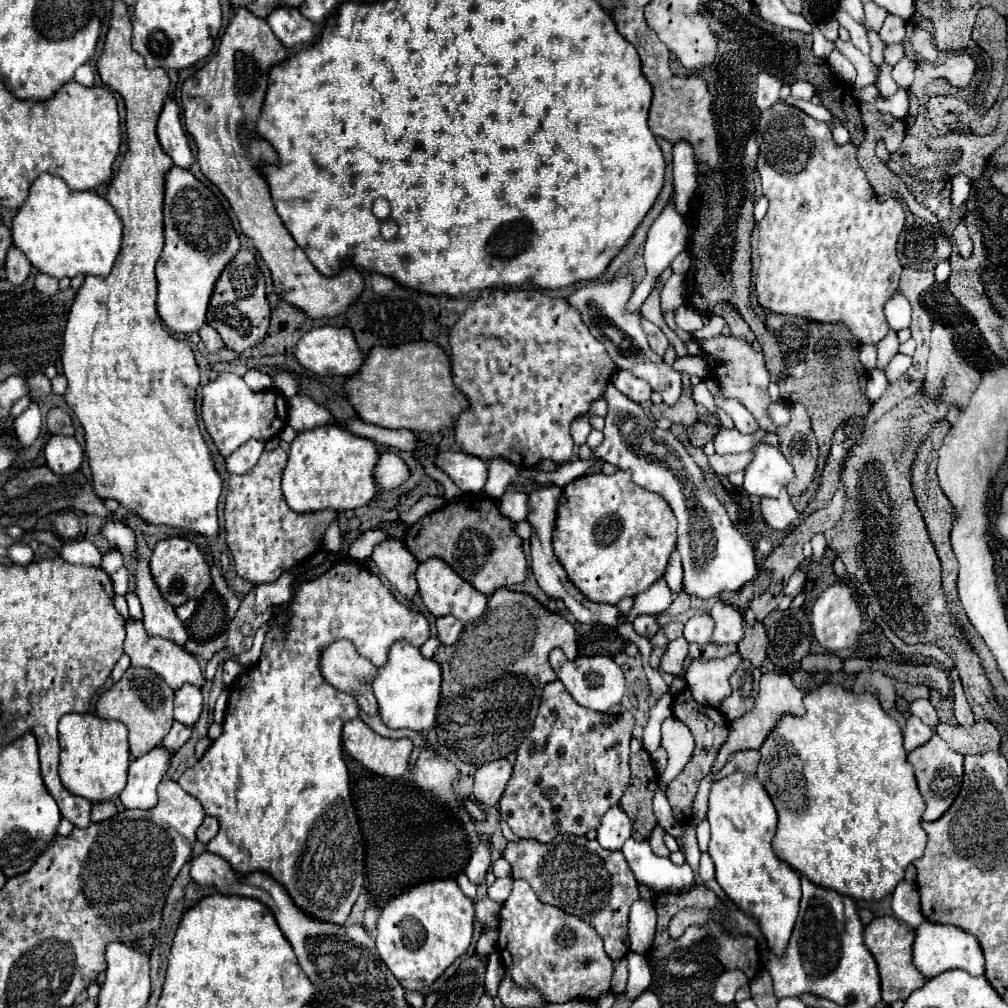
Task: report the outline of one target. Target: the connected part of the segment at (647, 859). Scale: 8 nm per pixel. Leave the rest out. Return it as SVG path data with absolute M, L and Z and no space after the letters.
M628 838L626 844L622 846L622 854L624 854L626 864L630 866L632 874L636 876L636 880L642 882L642 884L646 884L646 886L650 886L650 888L654 888L654 890L660 892L660 894L664 894L664 892L674 892L674 894L680 894L680 892L682 892L682 894L684 894L684 892L690 892L690 890L698 884L698 880L704 880L704 882L714 880L714 864L712 864L712 858L710 858L708 852L704 852L704 854L700 856L698 874L696 874L694 868L692 868L690 864L686 864L686 862L684 862L682 866L678 866L678 864L674 864L670 858L660 858L660 856L656 856L656 854L650 850L650 846L648 846L646 840L638 842L638 840L634 840L634 838Z

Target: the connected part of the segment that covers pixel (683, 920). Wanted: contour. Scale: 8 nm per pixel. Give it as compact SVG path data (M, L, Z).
M682 910L682 912L678 912L678 914L672 918L668 930L670 930L670 934L672 934L674 938L678 938L680 932L684 932L686 926L690 926L690 924L704 924L706 920L708 920L708 914L706 914L706 912Z

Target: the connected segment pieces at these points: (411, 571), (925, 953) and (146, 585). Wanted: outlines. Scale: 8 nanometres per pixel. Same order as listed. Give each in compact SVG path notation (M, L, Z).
M390 538L388 542L378 544L374 548L374 552L372 552L372 560L380 568L382 576L386 576L388 582L406 600L412 600L414 598L414 594L418 592L416 578L414 578L416 568L418 568L418 562L412 556L412 552L408 552L408 548L400 540Z
M924 920L916 928L916 936L914 936L914 944L912 944L912 960L914 960L914 966L918 968L918 972L926 978L932 978L944 970L954 970L954 968L960 968L972 976L984 974L984 954L982 954L978 940L972 934L968 934L956 926L934 924L928 920Z
M136 558L138 566L134 572L134 580L136 580L136 594L142 602L142 610L144 610L144 628L148 628L146 632L150 636L162 636L168 638L172 642L176 642L178 646L186 646L186 642L190 640L184 622L176 616L174 608L160 596L152 576L150 576L150 566L144 558Z

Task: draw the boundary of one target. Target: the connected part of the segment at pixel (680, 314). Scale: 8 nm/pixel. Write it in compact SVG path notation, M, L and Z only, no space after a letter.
M682 304L680 308L674 310L674 322L676 322L678 328L682 328L686 332L694 332L694 330L702 328L700 312L690 304Z

